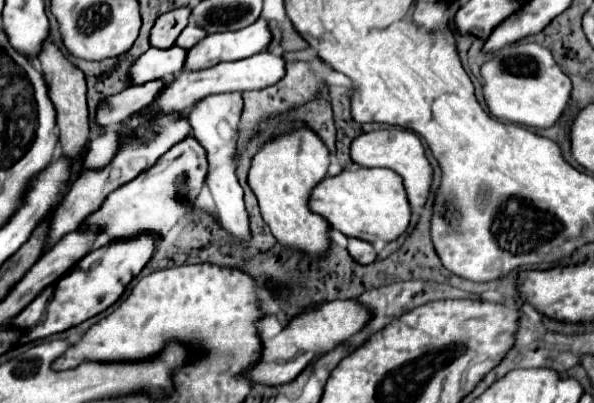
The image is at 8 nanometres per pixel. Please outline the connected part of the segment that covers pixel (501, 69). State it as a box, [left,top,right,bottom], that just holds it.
[481,42,571,128]

